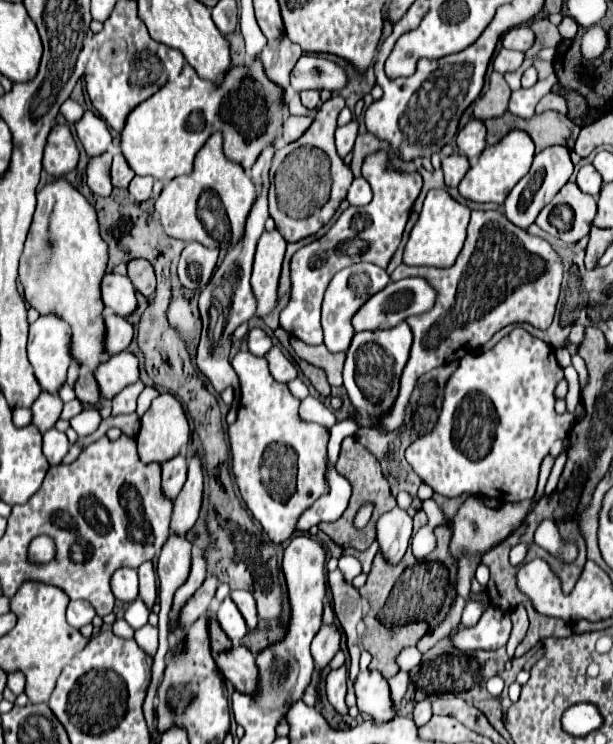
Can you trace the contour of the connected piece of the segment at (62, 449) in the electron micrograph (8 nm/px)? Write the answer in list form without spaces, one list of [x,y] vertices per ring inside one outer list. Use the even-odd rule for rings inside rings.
[[[50,428],[44,434],[44,456],[48,458],[50,466],[56,466],[62,462],[62,458],[68,454],[70,442],[64,432],[58,432],[56,428]]]

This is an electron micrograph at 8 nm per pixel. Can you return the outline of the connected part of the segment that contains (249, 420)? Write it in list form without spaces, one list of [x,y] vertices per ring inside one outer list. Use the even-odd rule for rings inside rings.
[[[238,352],[232,358],[232,368],[236,370],[242,386],[238,418],[228,428],[232,470],[242,500],[246,502],[252,516],[262,524],[264,532],[270,536],[272,542],[282,544],[296,532],[296,518],[300,518],[300,514],[304,514],[304,510],[308,510],[308,506],[312,506],[328,490],[324,472],[326,472],[326,444],[330,434],[324,426],[300,418],[298,414],[300,400],[292,396],[288,384],[280,384],[272,378],[264,358],[258,358],[248,352]],[[272,442],[288,444],[296,452],[296,488],[292,492],[288,490],[280,492],[278,494],[280,500],[268,492],[260,474],[264,448]]]

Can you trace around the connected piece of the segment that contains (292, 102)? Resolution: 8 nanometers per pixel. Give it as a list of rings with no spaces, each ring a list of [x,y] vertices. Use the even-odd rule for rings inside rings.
[[[288,92],[288,108],[290,108],[290,114],[302,114],[302,116],[312,116],[318,112],[318,108],[306,110],[306,106],[302,106],[300,96],[296,92]]]

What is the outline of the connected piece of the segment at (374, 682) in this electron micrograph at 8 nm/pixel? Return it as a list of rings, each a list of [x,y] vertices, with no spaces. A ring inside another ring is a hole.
[[[366,670],[356,680],[358,710],[372,716],[376,722],[390,722],[396,718],[396,706],[390,694],[388,680],[378,670]]]

